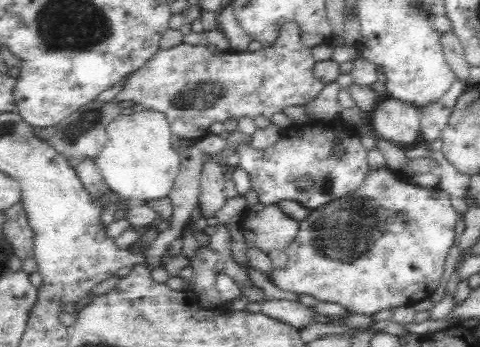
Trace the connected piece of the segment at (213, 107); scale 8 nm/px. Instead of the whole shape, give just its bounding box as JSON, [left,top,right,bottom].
[112,22,324,142]

